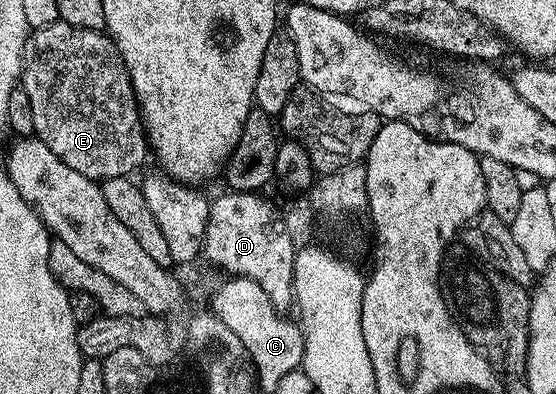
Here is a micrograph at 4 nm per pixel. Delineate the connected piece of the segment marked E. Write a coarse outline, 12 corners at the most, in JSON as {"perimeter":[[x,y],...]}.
{"perimeter":[[33,29],[20,87],[34,136],[101,182],[148,160],[105,31]]}

